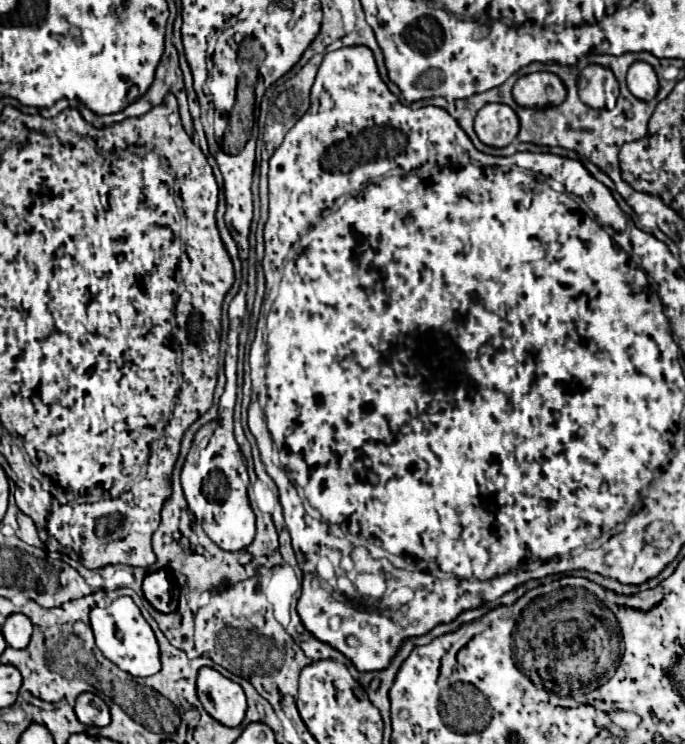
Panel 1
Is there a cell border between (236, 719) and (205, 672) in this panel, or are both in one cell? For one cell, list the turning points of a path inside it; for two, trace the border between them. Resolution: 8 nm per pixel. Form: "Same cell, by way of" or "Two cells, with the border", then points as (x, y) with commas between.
Same cell, by way of (218, 697)

